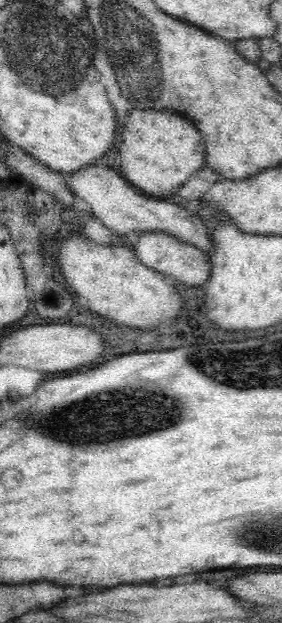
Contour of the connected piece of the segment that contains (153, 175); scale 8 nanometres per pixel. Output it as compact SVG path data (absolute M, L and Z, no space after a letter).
M133 108L123 130L127 132L121 132L119 150L115 148L117 156L121 156L120 174L143 194L165 199L206 165L205 144L197 128L175 112Z

